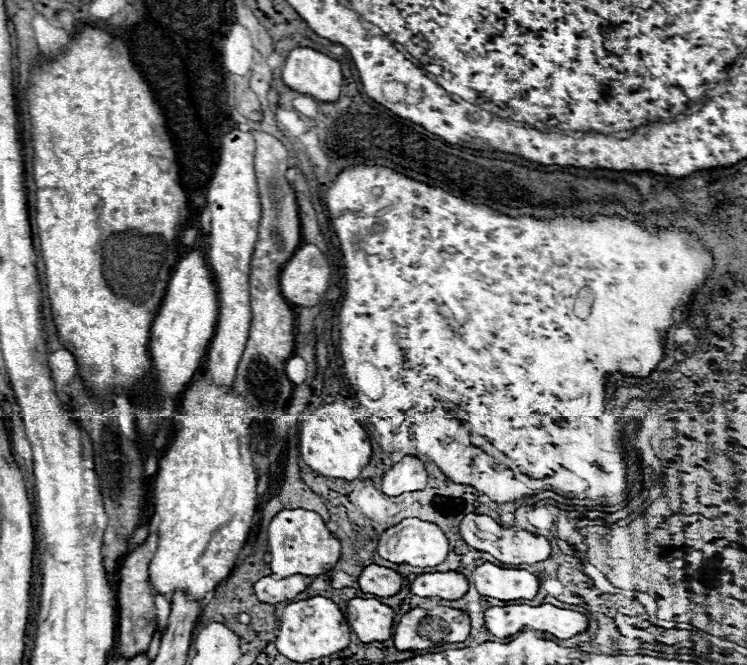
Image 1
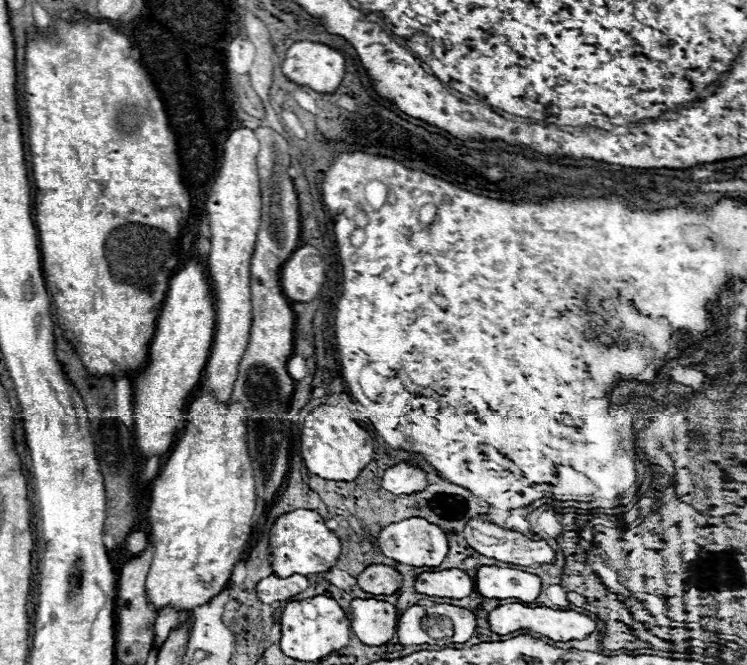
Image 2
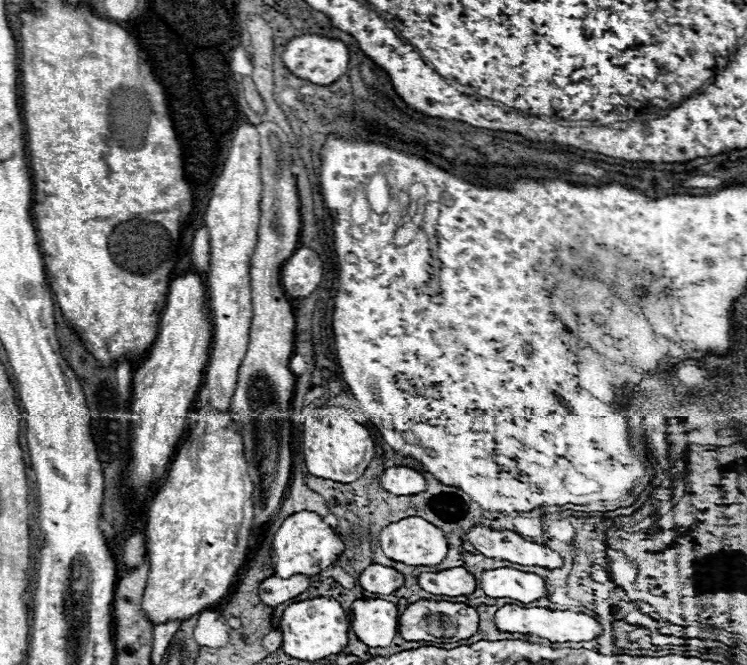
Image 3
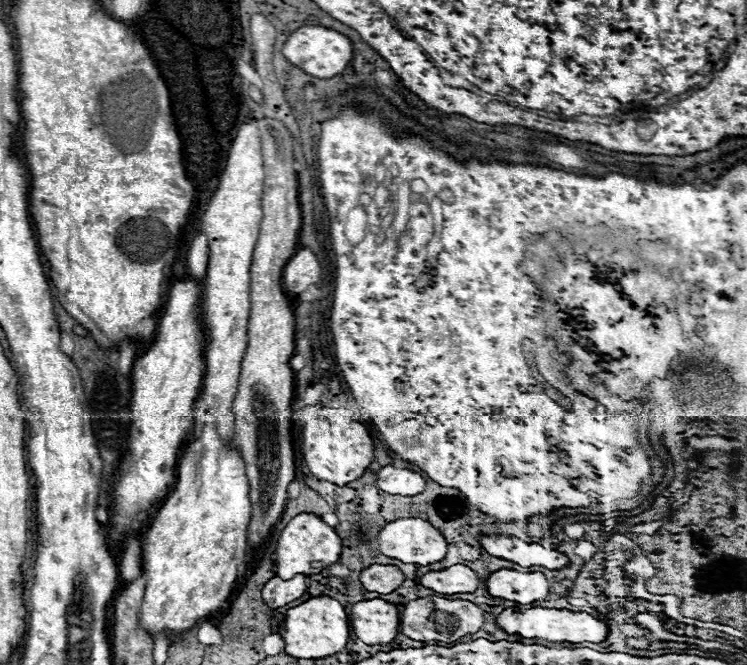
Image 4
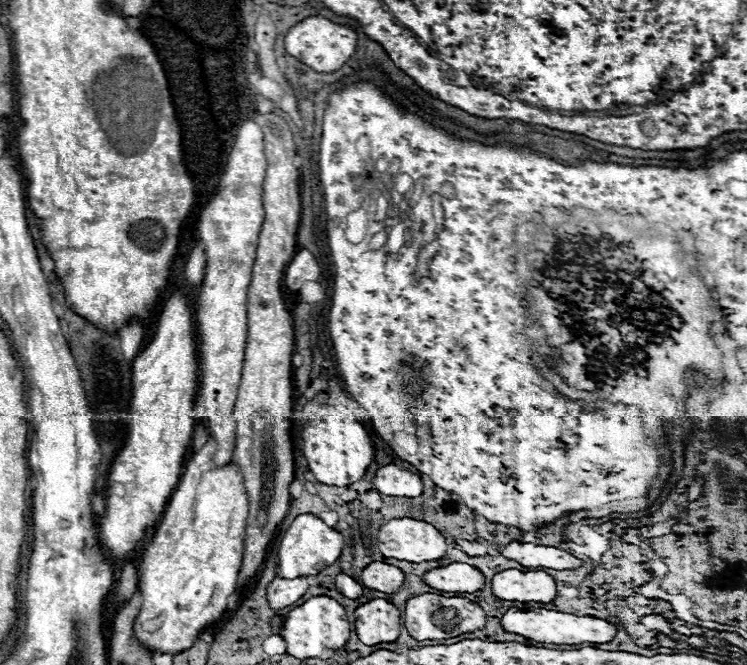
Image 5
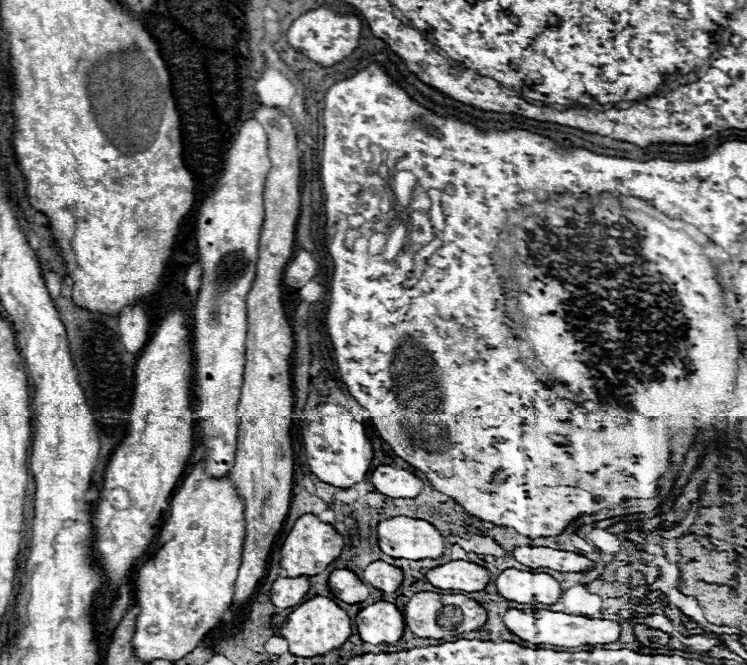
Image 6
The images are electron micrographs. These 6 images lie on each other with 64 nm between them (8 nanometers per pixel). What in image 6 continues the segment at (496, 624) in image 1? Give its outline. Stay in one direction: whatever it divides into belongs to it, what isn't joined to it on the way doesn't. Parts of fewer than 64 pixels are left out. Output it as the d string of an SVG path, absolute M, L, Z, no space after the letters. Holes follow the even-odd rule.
M510 608L504 614L506 628L516 634L518 638L532 642L532 644L552 644L552 646L596 646L596 644L610 644L620 638L620 622L602 620L602 618L586 618L576 614L564 612L550 612L550 610L516 610Z

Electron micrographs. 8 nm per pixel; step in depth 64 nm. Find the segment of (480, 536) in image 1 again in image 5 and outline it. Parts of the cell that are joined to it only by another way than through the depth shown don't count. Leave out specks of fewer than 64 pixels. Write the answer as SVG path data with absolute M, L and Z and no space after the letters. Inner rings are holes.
M510 542L500 550L506 558L520 562L526 568L554 568L554 570L574 570L582 566L582 560L552 546L534 546L522 542Z

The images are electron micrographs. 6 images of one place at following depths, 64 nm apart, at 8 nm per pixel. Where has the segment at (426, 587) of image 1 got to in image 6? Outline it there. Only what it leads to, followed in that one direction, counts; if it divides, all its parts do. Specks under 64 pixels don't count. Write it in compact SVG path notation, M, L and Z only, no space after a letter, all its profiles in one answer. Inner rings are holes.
M454 560L442 566L432 568L426 574L428 582L436 588L442 590L484 590L490 582L490 572L476 564L476 562L466 562L466 560Z

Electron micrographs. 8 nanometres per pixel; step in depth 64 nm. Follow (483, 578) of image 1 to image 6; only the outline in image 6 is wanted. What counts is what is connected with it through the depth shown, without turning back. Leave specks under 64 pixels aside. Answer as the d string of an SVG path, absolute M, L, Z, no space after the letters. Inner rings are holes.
M516 568L504 570L496 578L496 590L506 600L518 604L556 604L562 596L560 584L550 574L532 574Z

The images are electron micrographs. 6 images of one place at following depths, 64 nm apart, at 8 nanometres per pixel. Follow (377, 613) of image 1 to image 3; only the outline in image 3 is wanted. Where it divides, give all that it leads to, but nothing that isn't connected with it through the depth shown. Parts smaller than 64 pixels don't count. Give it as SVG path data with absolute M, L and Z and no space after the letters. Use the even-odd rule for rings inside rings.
M382 598L356 600L350 608L350 624L366 646L390 646L398 630L396 604Z

